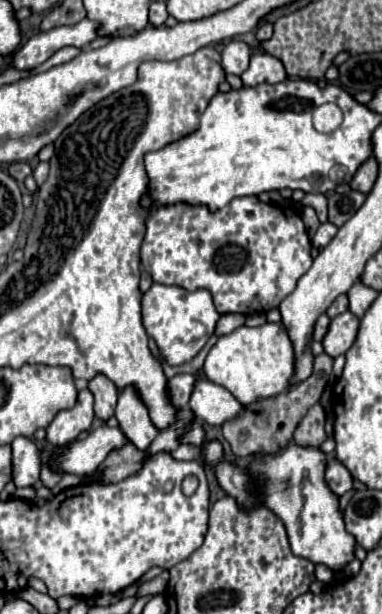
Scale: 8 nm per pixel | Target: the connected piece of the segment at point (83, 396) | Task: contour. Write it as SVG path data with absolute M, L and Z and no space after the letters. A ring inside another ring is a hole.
M82 389L78 393L78 401L72 409L60 411L54 421L46 427L46 441L52 445L66 445L72 443L82 431L88 431L94 419L92 411L94 397L88 389Z

